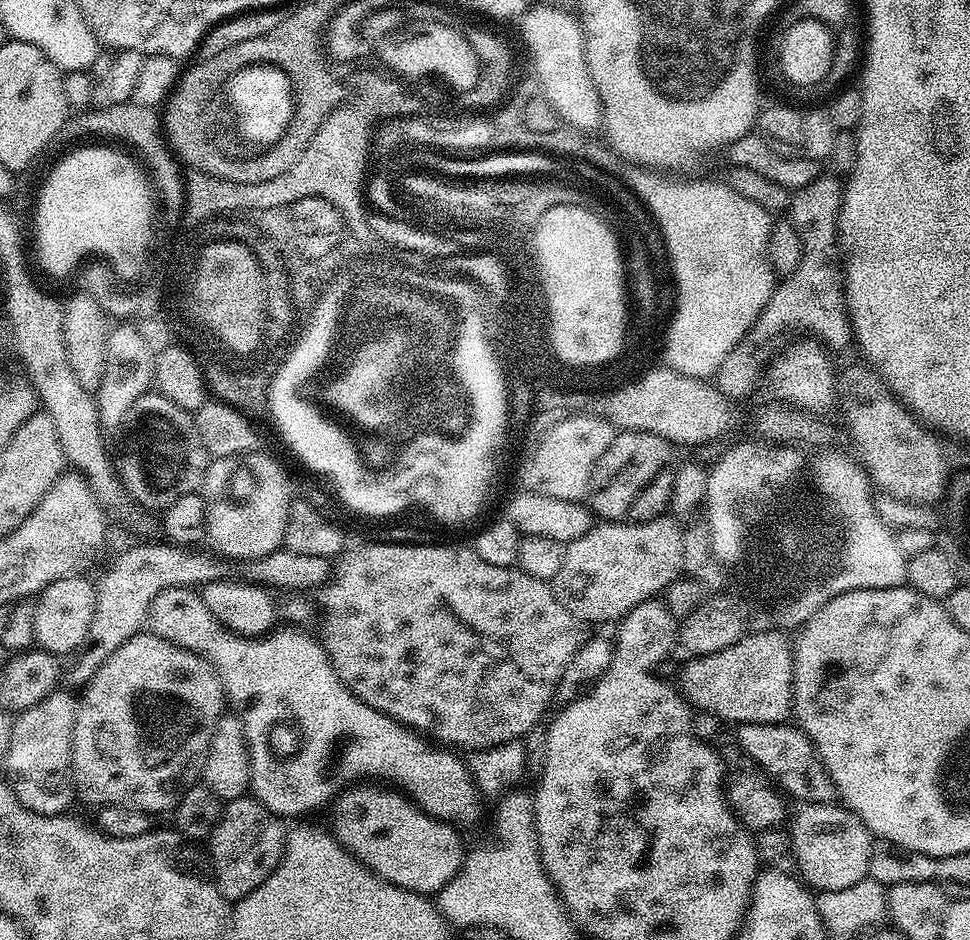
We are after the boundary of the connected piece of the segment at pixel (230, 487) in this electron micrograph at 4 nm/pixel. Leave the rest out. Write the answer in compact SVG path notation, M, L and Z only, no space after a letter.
M263 450L247 452L244 456L215 457L204 472L202 495L206 502L206 544L213 553L247 562L281 551L294 495L287 470L274 457L267 456Z

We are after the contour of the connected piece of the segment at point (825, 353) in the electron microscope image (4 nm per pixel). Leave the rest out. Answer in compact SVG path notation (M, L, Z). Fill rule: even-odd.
M800 338L797 344L789 343L766 369L766 384L771 399L783 402L789 408L800 408L803 412L828 414L838 404L838 368L832 365L829 349L819 340Z

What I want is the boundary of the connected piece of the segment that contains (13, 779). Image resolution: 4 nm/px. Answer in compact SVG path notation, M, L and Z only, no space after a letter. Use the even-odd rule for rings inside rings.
M57 690L42 698L38 706L30 706L30 710L13 719L6 779L16 801L26 810L43 816L59 816L71 809L68 807L74 801L72 731L77 707L77 697L71 691Z

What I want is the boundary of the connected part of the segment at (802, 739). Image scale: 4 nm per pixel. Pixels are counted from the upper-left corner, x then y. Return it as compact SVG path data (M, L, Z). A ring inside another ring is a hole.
M791 723L782 724L741 724L735 729L740 748L761 768L759 771L781 793L793 796L804 804L830 804L834 800L834 785L824 769L824 763L807 734Z

